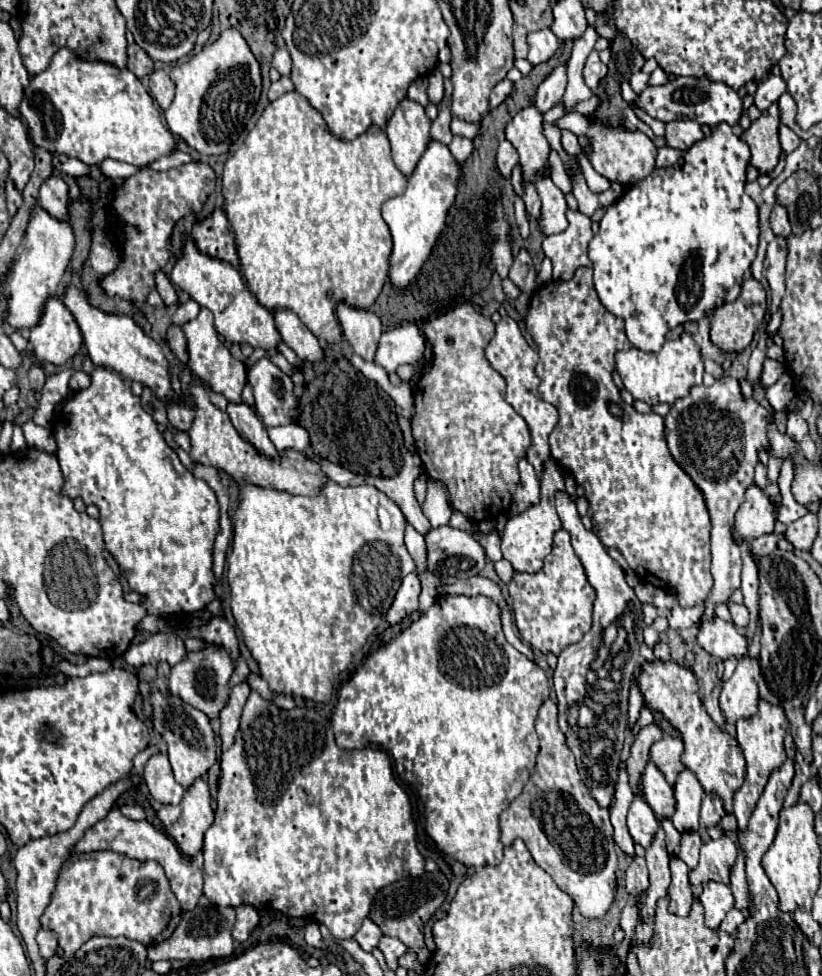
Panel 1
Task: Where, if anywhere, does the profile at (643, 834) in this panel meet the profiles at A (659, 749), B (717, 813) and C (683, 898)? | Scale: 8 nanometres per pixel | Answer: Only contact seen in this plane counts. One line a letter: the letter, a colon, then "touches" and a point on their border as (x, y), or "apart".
A: apart
B: apart
C: apart

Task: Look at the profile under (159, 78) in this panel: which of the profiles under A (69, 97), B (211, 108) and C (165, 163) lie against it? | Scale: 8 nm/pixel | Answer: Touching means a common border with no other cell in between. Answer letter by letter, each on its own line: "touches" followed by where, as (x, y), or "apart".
A: touches (151, 96)
B: touches (174, 88)
C: apart

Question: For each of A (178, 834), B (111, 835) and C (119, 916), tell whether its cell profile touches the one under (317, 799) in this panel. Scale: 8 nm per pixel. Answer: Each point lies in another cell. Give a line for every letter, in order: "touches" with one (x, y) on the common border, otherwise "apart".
A: touches (206, 830)
B: touches (202, 872)
C: apart

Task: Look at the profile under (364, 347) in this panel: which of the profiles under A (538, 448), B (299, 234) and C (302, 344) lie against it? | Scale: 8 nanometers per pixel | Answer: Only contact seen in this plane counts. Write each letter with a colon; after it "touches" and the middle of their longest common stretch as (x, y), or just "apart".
A: apart
B: touches (339, 319)
C: apart

